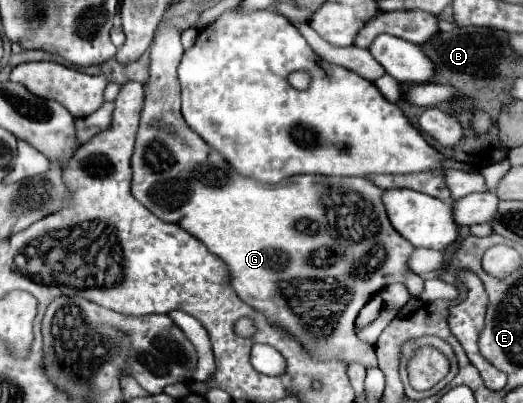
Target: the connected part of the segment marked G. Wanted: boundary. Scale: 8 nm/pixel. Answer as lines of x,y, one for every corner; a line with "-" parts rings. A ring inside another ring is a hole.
172,25
160,29
150,47
150,61
154,61
154,67
150,67
150,81
144,85
146,103
132,157
132,195
156,217
180,225
226,261
232,275
230,283
240,299
260,311
274,327
292,335
304,351
318,359
324,355
338,355
338,343
342,339
354,339
354,319
372,295
388,283
404,283
404,275
410,269
418,275
440,271
446,265
446,255
432,249
414,249
414,245
390,225
382,203
384,191
370,179
294,175
294,179
270,185
236,173
234,167
192,131
182,117
181,86
176,75
182,53
184,47
178,29
-
326,199
330,199
334,207
334,233
330,233
330,203

